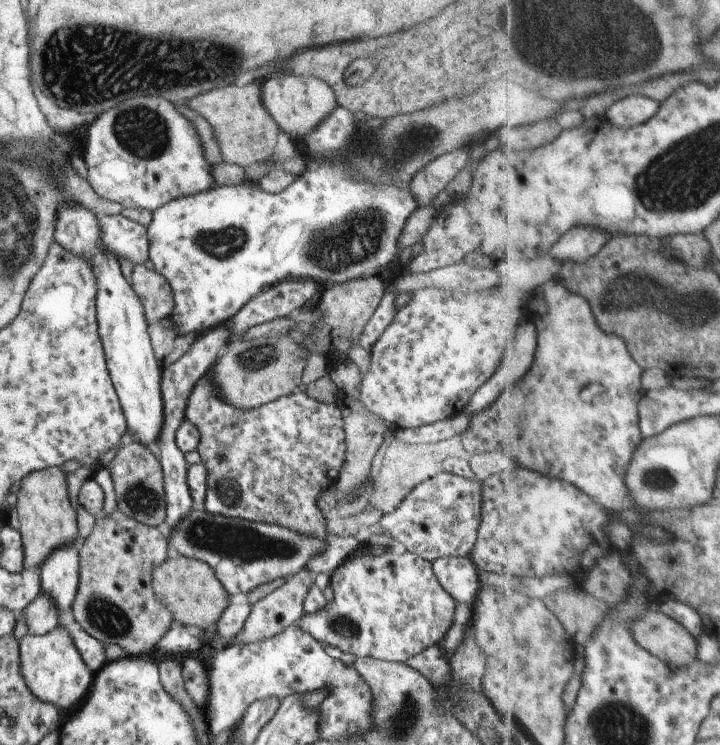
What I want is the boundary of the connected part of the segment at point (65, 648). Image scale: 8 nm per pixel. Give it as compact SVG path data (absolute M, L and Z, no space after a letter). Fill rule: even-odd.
M57 625L52 632L45 634L26 634L20 640L20 672L28 690L38 700L46 704L56 704L56 708L64 715L74 711L79 703L84 700L90 684L93 683L94 672L91 671L80 652L76 650L70 633L64 626Z

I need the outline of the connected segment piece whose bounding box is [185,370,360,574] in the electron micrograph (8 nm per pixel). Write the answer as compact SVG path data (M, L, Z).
M208 370L196 384L194 392L188 397L185 420L198 428L200 442L196 451L200 454L199 465L188 465L187 483L192 497L192 506L206 509L213 515L244 519L257 523L268 523L280 528L298 532L300 536L318 536L328 546L324 552L316 554L306 562L306 570L311 573L332 572L349 558L360 543L355 537L340 537L329 534L326 516L320 512L316 498L324 492L336 488L340 470L346 458L346 432L342 407L339 403L328 404L308 396L306 392L294 390L258 408L236 408L220 396L220 388L212 384L212 372Z

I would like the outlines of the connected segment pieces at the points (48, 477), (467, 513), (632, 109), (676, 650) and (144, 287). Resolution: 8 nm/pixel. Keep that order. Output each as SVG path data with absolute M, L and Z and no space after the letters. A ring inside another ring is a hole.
M61 465L49 470L30 472L20 480L16 514L20 521L24 569L42 566L50 552L54 552L58 546L70 546L80 540L76 510L68 496L67 476L68 473L64 472Z
M428 480L412 490L400 506L378 521L387 540L397 540L424 560L469 557L482 520L482 485L478 480Z
M630 95L615 102L606 112L605 118L614 120L620 126L626 126L630 122L644 122L648 118L654 118L658 114L660 104L648 96Z
M650 610L630 624L632 634L650 652L672 666L688 666L699 658L700 642L683 622Z
M142 264L136 265L132 271L130 286L142 303L148 325L158 324L172 316L172 289L159 272Z

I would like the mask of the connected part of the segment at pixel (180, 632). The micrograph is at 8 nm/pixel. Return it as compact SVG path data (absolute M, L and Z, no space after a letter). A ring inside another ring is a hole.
M178 624L162 636L162 640L156 644L156 649L169 655L189 654L202 646L203 632L203 629Z

